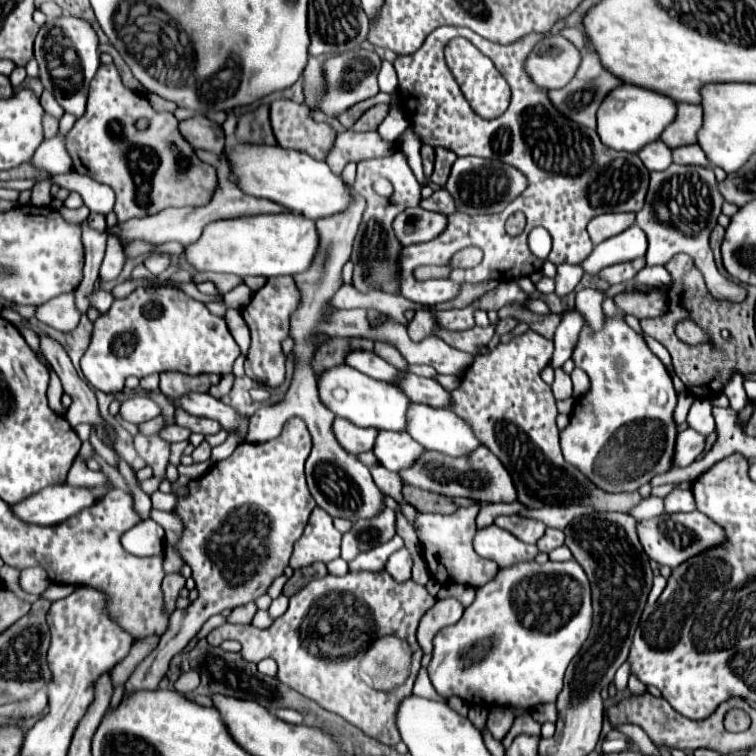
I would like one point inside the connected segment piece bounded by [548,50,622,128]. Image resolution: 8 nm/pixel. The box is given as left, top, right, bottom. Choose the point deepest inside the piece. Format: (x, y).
(578, 100)

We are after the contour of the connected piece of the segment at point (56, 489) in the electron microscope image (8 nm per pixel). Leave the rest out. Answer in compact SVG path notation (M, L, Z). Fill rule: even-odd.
M68 484L62 486L48 486L38 494L32 494L24 502L12 504L16 518L30 524L58 524L82 508L94 504L96 500L104 498L106 488L72 488Z

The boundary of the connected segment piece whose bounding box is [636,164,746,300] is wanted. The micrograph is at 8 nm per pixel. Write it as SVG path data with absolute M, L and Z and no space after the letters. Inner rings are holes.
M670 164L666 170L650 174L650 188L646 194L646 204L636 214L636 224L648 236L648 252L646 252L648 266L654 266L654 264L664 266L674 254L692 252L692 260L696 268L702 272L708 290L716 298L742 300L746 298L746 288L736 284L734 280L724 278L716 270L714 256L708 246L708 238L710 238L712 228L716 226L716 218L720 216L722 202L724 198L718 192L712 168Z

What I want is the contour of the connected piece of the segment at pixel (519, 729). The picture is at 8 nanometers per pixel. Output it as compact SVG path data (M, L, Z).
M522 714L522 716L516 716L514 720L514 726L512 730L508 732L508 736L502 740L504 748L508 748L512 744L512 740L518 736L518 734L530 734L530 736L540 736L540 724L530 716L530 714Z

